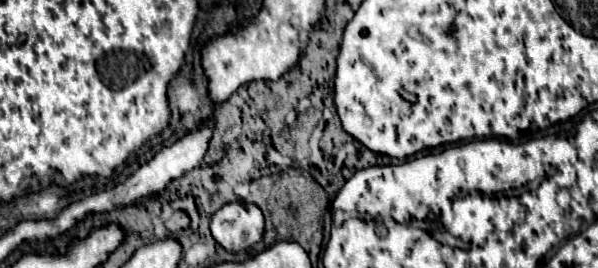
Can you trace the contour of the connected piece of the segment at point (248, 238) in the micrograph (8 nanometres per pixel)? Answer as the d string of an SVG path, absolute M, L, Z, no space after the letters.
M229 202L211 218L213 238L229 252L245 250L263 236L263 212L251 202Z

